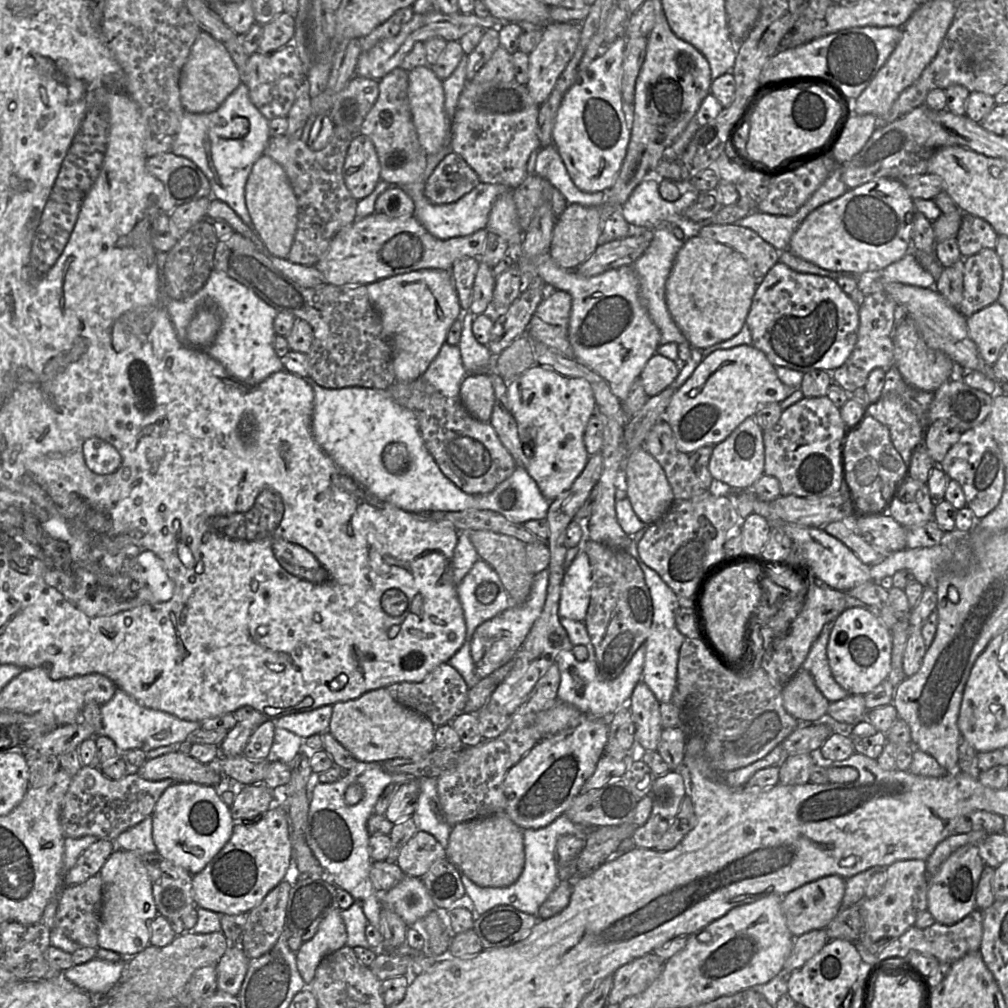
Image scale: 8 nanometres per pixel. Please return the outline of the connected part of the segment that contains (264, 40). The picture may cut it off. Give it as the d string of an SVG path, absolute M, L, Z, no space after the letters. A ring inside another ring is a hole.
M282 12L272 21L263 25L263 32L258 46L261 53L272 53L293 42L295 17Z

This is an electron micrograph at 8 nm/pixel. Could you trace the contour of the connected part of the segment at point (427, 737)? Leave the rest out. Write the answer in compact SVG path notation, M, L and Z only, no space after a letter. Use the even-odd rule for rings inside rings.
M386 688L368 691L359 698L333 705L329 732L360 762L385 762L395 758L418 759L436 748L436 726L423 714L409 709L388 693Z

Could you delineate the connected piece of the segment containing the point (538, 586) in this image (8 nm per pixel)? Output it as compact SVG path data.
M546 569L534 576L529 596L523 605L511 605L505 611L483 622L476 628L471 640L470 653L475 672L480 680L486 678L514 658L543 610L547 596L548 574L549 571Z

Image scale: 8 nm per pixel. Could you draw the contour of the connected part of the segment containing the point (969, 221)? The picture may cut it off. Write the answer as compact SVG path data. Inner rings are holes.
M963 213L961 225L956 236L959 251L963 258L981 249L994 249L998 234L984 219Z

